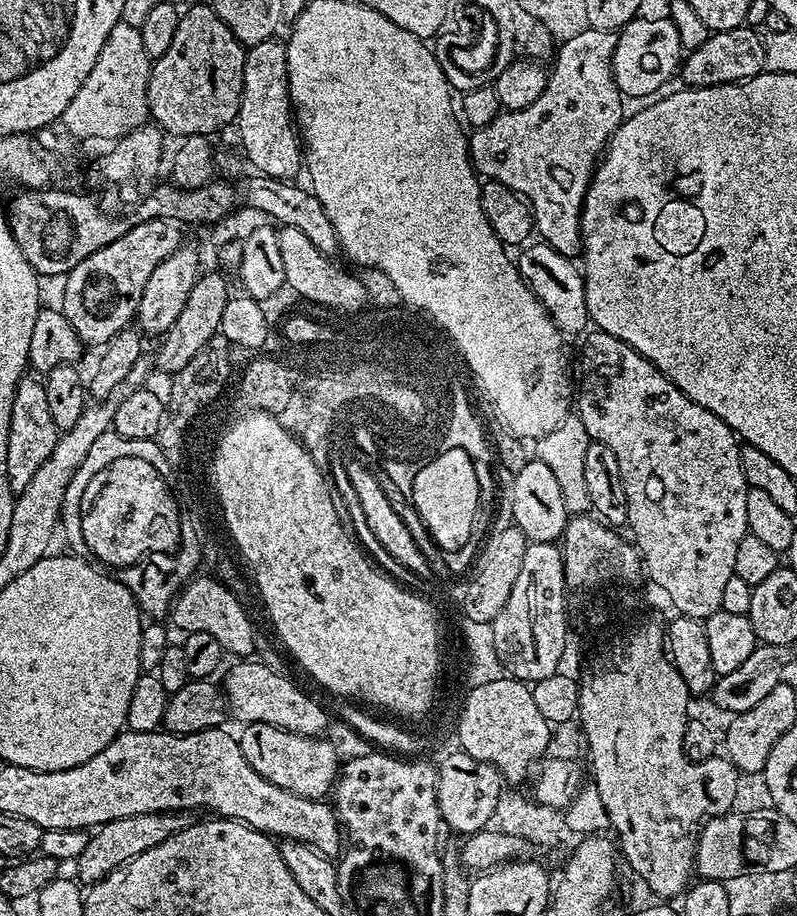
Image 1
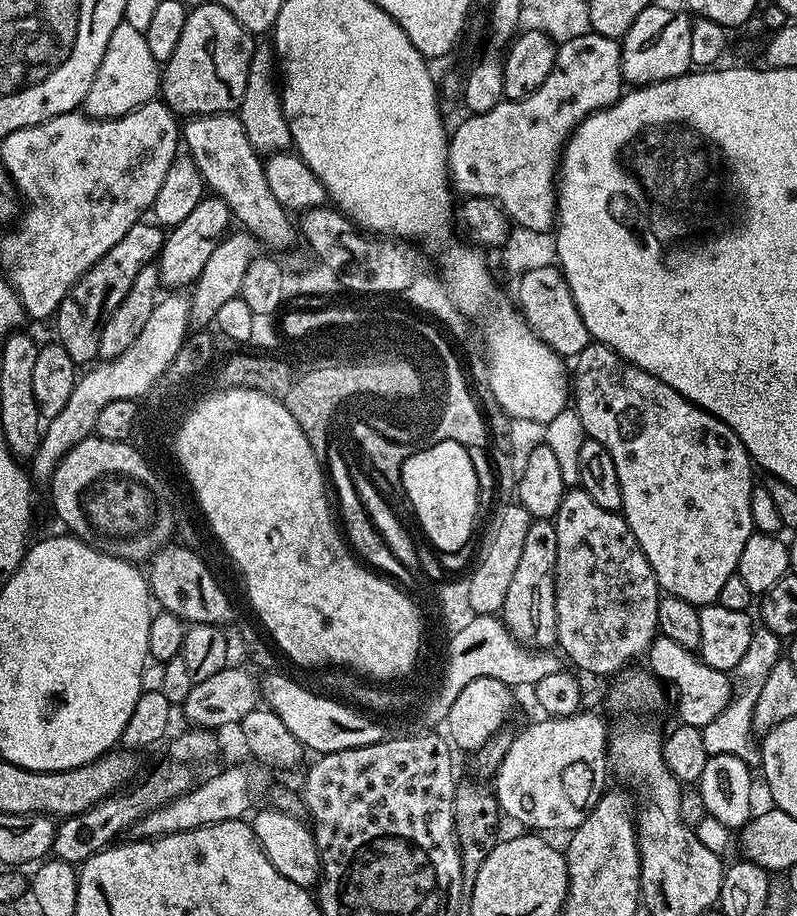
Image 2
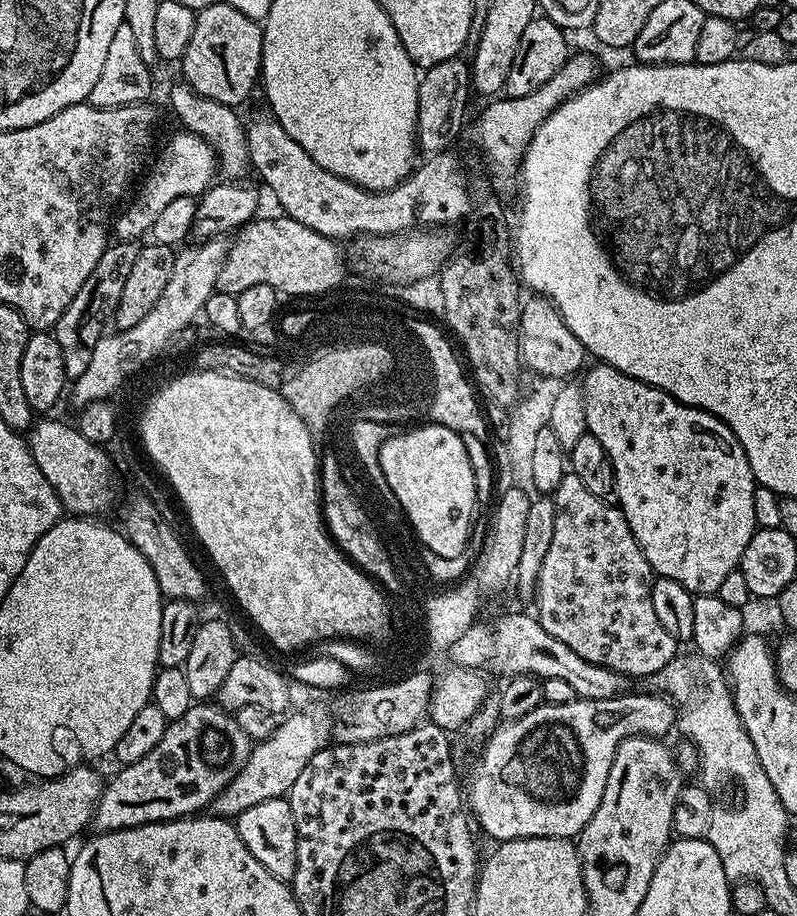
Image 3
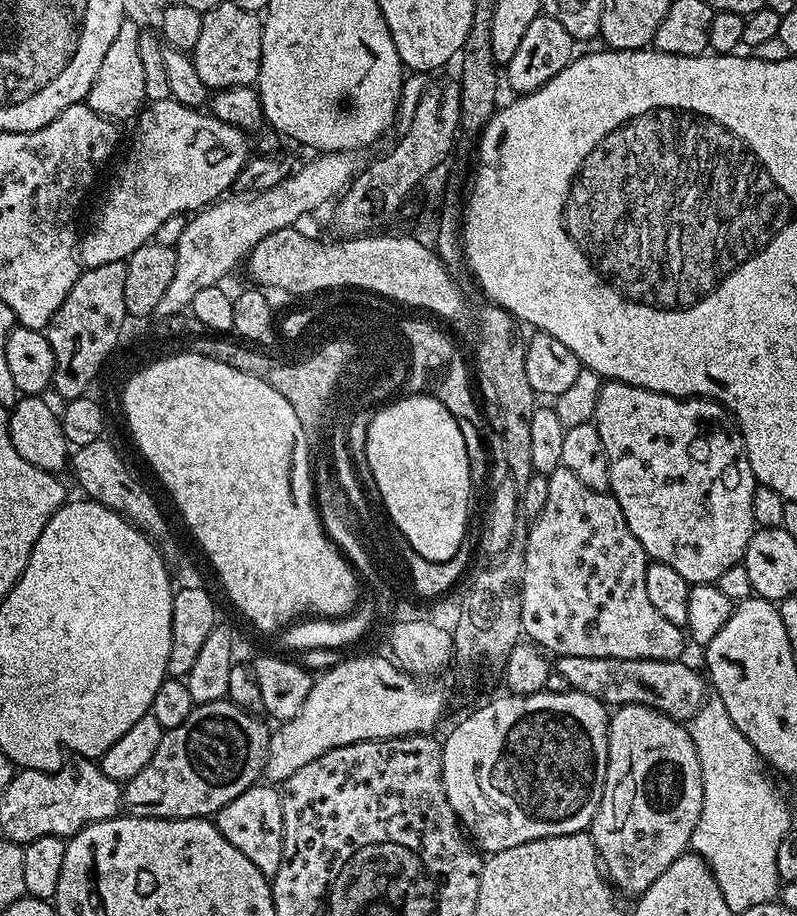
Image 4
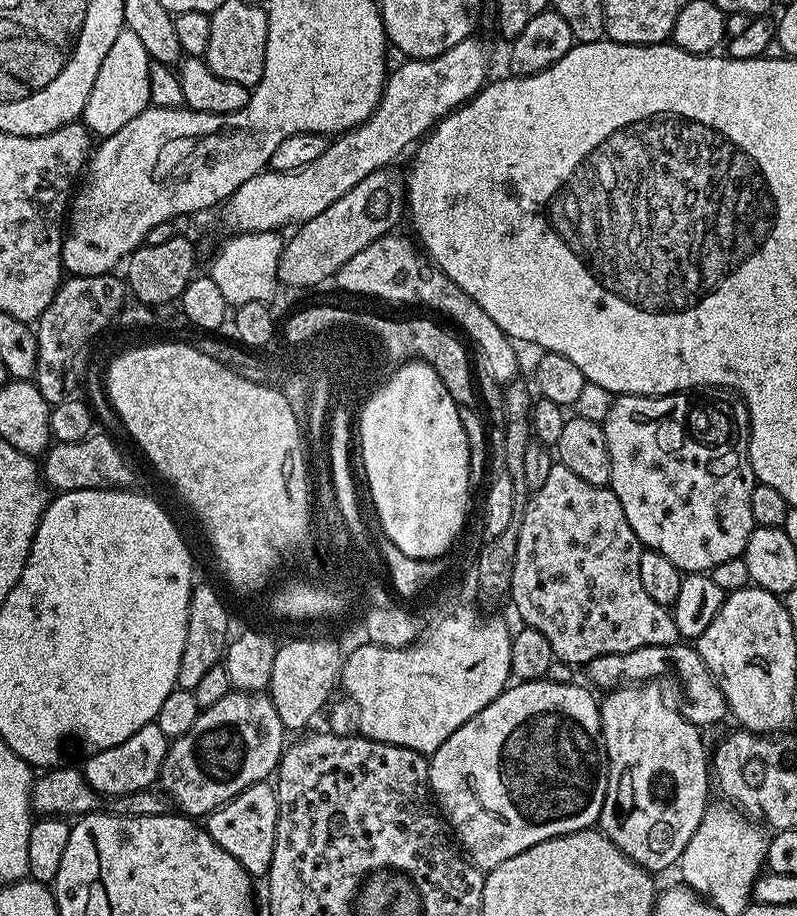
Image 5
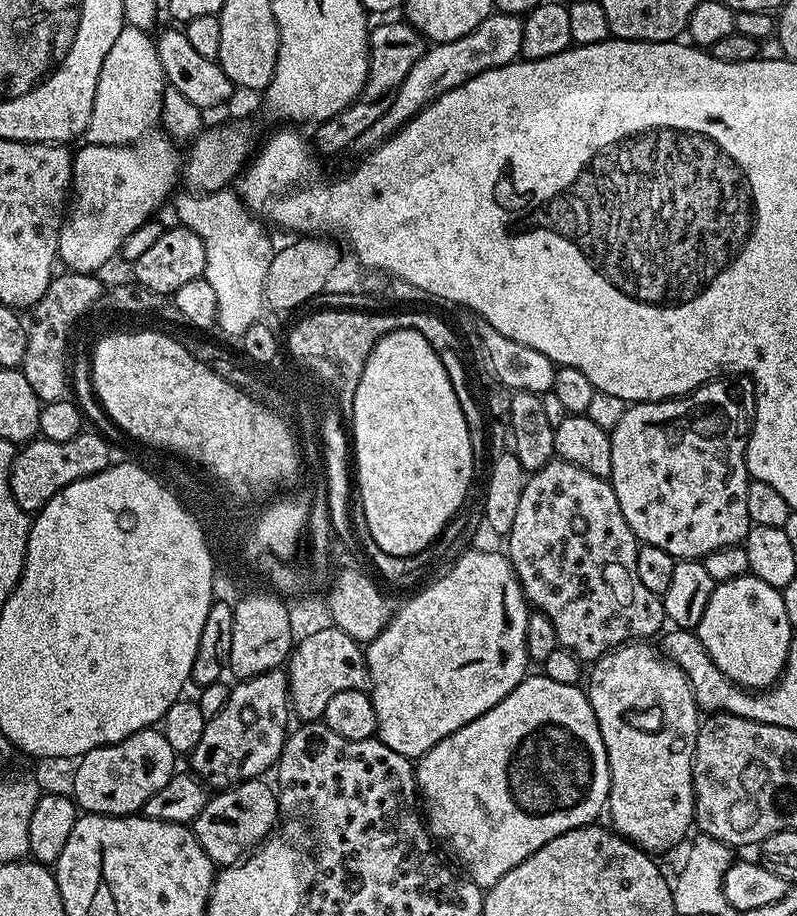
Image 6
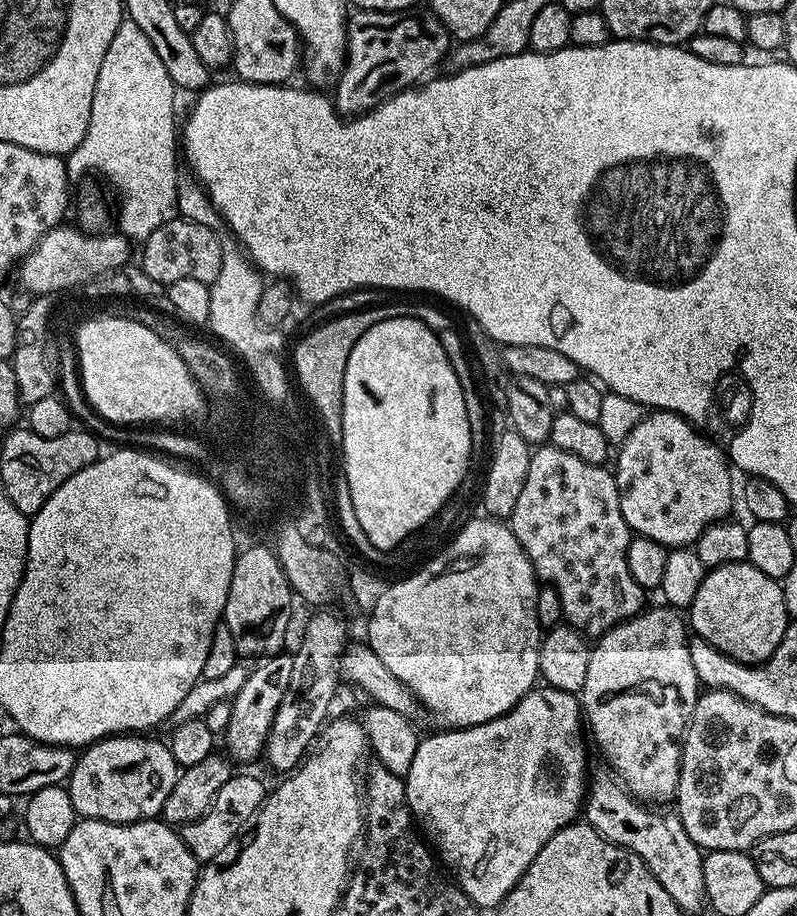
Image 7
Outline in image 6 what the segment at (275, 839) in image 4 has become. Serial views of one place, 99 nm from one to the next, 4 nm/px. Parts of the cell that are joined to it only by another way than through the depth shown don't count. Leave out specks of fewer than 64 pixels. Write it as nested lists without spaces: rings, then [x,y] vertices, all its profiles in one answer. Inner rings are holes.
[[[257,778],[255,780],[241,780],[240,783],[217,791],[209,799],[208,805],[198,814],[198,818],[193,820],[190,827],[196,840],[206,850],[206,854],[216,866],[232,866],[237,863],[245,854],[251,853],[269,835],[268,832],[278,820],[278,796],[271,783],[267,784],[267,779]]]

